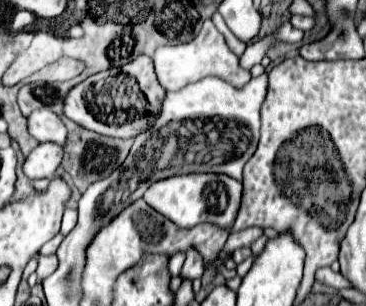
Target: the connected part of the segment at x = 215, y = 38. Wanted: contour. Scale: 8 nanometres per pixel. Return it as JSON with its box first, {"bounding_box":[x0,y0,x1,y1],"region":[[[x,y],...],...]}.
{"bounding_box":[153,20,251,92],"region":[[[205,20],[201,32],[191,42],[179,44],[179,46],[157,48],[155,54],[153,54],[153,64],[155,64],[155,74],[157,74],[161,86],[167,92],[181,90],[183,86],[187,86],[191,82],[197,82],[205,76],[223,78],[225,82],[229,82],[235,88],[243,88],[251,80],[251,72],[247,72],[239,66],[239,58],[233,56],[233,52],[229,52],[229,46],[225,44],[225,38],[213,28],[211,20]]]}

